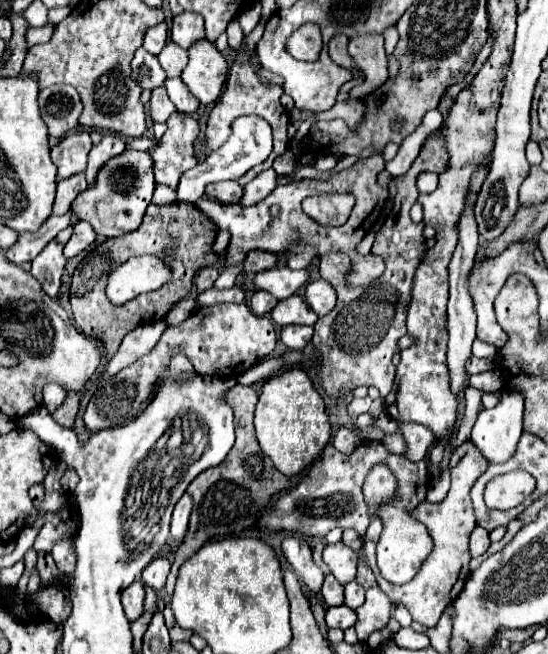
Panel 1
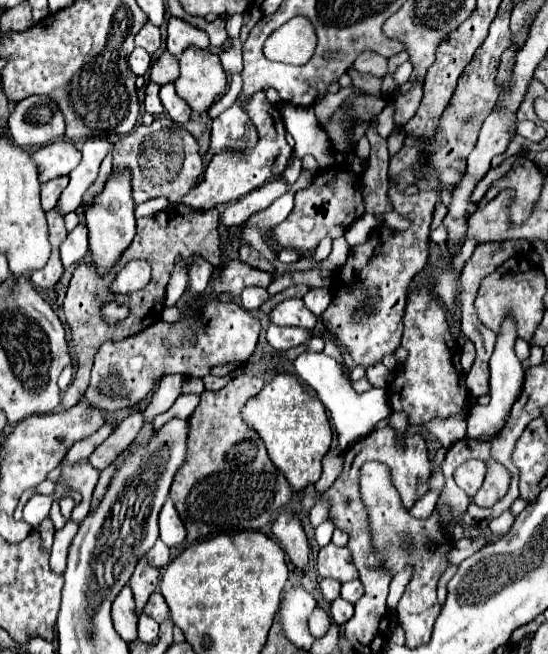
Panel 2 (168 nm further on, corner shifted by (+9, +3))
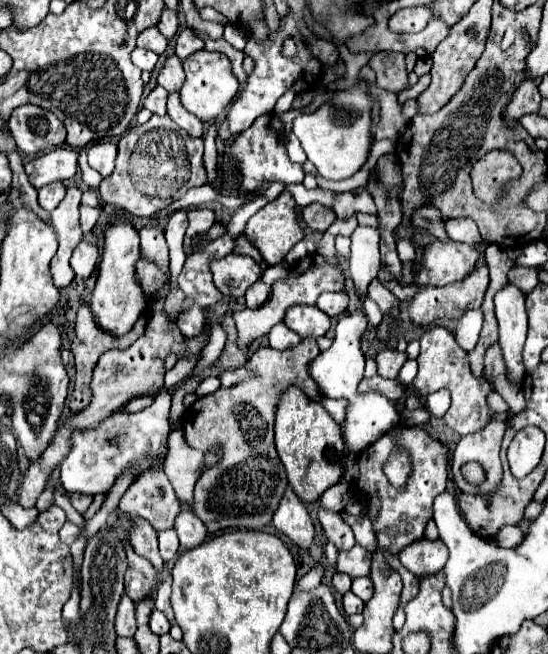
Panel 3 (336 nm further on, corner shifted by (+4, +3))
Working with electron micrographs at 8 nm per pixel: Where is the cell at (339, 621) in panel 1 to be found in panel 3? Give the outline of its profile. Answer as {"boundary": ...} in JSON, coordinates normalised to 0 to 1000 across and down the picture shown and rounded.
{"boundary":[[[630,907],[626,910],[626,931],[633,940],[644,940],[644,937],[659,937],[666,928],[666,922],[648,910],[648,907]]]}

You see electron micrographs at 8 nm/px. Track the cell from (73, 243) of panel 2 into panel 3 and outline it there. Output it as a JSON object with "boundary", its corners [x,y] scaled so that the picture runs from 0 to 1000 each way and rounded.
{"boundary":[[[151,365],[130,393],[130,408],[137,414],[137,424],[162,427],[177,411],[177,405],[181,405],[181,381]]]}

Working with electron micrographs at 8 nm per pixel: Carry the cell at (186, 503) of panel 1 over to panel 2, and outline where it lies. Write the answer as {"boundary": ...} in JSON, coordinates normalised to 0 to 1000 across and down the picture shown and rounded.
{"boundary":[[[307,763],[292,781],[292,791],[288,791],[288,803],[292,803],[292,824],[307,833],[307,836],[318,836],[318,833],[328,833],[339,821],[339,809],[325,791],[325,781],[314,769],[314,763]]]}

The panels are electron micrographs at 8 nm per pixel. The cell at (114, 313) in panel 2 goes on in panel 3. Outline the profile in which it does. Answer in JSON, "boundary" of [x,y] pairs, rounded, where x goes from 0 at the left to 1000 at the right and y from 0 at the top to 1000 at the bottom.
{"boundary":[[[210,338],[199,344],[188,356],[192,362],[192,378],[188,378],[188,393],[181,405],[181,424],[173,433],[173,442],[166,448],[166,479],[173,494],[192,503],[195,509],[221,515],[239,500],[246,491],[268,476],[268,460],[272,454],[261,448],[250,424],[246,424],[246,402],[254,399],[254,356],[243,350],[235,338]]]}

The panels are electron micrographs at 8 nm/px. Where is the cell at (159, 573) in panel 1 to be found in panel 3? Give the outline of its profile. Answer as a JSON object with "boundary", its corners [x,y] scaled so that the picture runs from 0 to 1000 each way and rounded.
{"boundary":[[[305,809],[305,812],[290,812],[290,839],[294,839],[294,852],[301,858],[316,855],[323,839],[327,839],[327,824],[319,809]]]}

